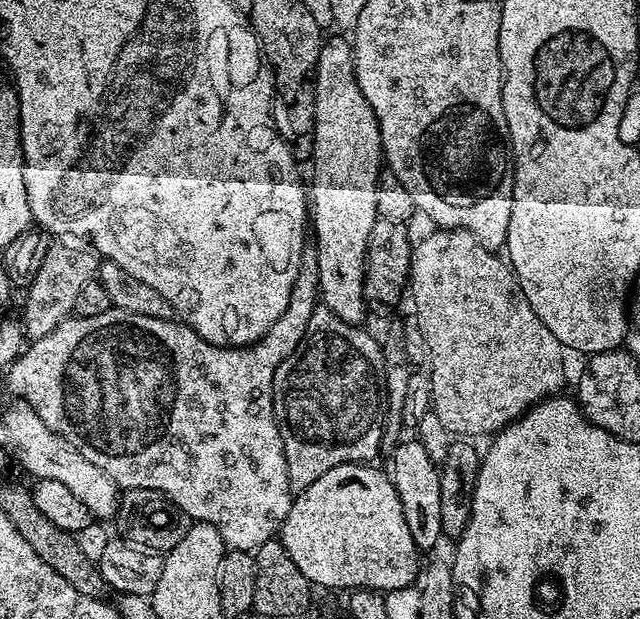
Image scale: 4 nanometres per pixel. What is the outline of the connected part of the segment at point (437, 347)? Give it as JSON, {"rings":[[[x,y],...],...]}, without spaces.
{"rings":[[[446,229],[432,230],[432,235],[427,235],[423,240],[414,244],[411,253],[411,278],[409,280],[409,299],[415,302],[415,311],[413,317],[419,322],[421,333],[426,339],[426,358],[431,363],[429,374],[431,376],[431,405],[437,413],[437,417],[441,417],[445,429],[450,431],[455,437],[475,437],[471,435],[487,435],[494,436],[496,433],[514,423],[526,411],[543,402],[544,399],[550,399],[558,396],[559,391],[563,387],[563,355],[565,349],[557,341],[557,337],[553,337],[553,333],[549,333],[549,329],[545,329],[545,325],[541,321],[541,317],[537,317],[537,313],[533,313],[533,305],[529,305],[529,301],[525,297],[525,293],[521,289],[519,282],[515,280],[515,272],[496,252],[485,249],[485,245],[481,245],[481,241],[477,241],[477,237],[473,237],[468,231],[448,231]]]}

